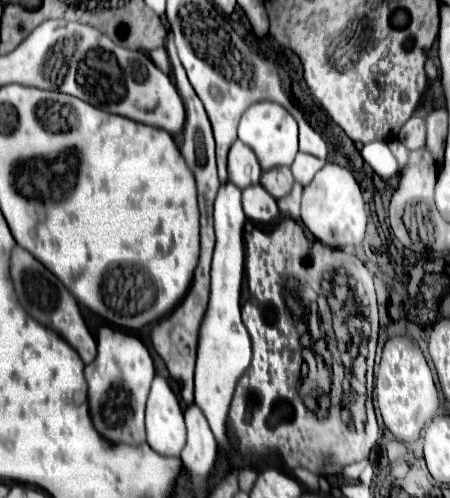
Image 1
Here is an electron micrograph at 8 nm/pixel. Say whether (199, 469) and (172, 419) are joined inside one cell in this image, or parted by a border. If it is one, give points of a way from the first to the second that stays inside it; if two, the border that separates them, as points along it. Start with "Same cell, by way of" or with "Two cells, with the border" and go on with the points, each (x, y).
Two cells, with the border (180, 457), (182, 450), (185, 448), (187, 442), (187, 428), (185, 425), (185, 418), (183, 415), (184, 408)

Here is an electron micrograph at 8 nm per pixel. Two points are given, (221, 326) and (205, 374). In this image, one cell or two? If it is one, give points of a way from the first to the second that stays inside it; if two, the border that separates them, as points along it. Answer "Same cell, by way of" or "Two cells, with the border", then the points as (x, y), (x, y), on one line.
Same cell, by way of (220, 352)

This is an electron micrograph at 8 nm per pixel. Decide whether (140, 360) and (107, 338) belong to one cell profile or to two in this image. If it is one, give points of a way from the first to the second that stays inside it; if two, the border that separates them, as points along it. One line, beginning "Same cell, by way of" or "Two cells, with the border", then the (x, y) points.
Same cell, by way of (122, 350)

